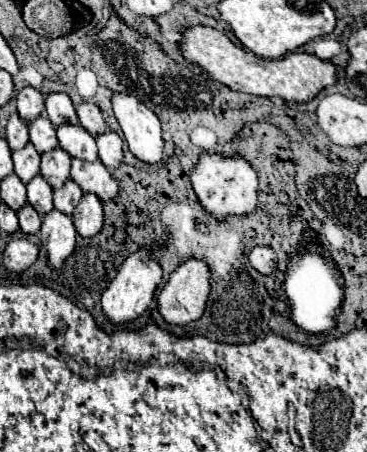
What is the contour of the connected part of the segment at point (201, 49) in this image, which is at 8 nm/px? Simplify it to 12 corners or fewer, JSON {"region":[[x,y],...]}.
{"region":[[207,26],[183,56],[237,92],[309,102],[339,66],[295,52],[267,60]]}

